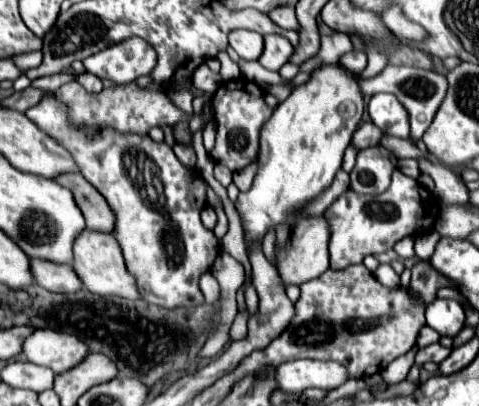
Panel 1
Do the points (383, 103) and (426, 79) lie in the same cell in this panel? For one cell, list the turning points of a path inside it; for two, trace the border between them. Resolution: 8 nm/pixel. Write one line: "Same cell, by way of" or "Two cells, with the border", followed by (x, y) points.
Two cells, with the border (371, 96), (378, 93), (389, 93), (397, 97), (397, 100), (405, 107), (409, 115), (410, 139)

